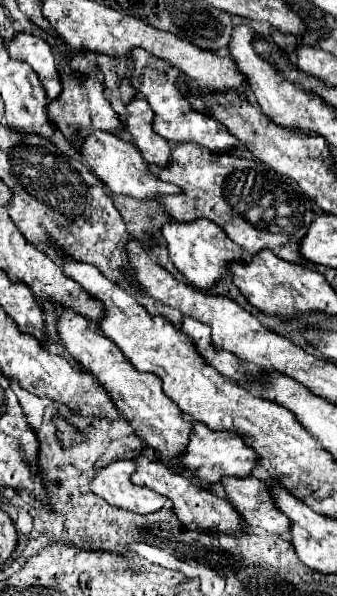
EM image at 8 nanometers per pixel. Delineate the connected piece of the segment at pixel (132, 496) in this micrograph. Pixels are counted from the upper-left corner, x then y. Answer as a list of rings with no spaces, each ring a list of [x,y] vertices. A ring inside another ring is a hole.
[[[132,459],[108,463],[94,475],[94,479],[90,481],[90,489],[114,507],[130,509],[134,513],[154,513],[162,509],[166,501],[162,495],[130,481],[134,467],[136,463]]]

